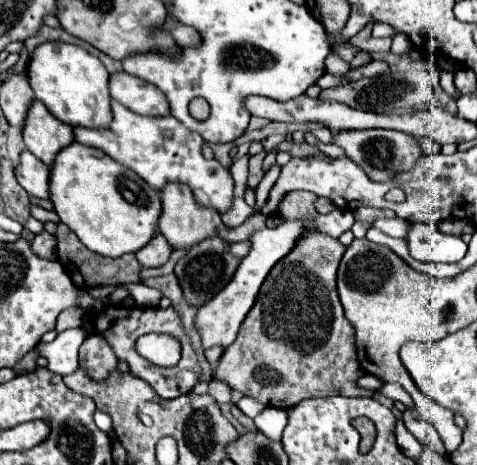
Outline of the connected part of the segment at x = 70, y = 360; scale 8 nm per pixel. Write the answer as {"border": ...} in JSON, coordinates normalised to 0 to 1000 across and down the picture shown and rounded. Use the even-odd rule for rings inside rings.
{"border":[[[182,703],[140,708],[115,725],[107,738],[82,738],[78,751],[90,768],[99,768],[99,794],[119,806],[149,806],[161,798],[161,755],[182,720]]]}

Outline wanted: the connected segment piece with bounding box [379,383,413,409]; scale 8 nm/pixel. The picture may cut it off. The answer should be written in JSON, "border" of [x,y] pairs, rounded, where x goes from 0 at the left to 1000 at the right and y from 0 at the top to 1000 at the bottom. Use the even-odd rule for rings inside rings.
{"border":[[[807,824],[795,843],[824,862],[841,862],[853,880],[866,880],[860,849],[836,826]]]}

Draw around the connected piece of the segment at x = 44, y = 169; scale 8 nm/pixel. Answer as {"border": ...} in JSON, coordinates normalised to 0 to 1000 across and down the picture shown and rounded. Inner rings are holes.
{"border":[[[57,320],[40,338],[40,355],[31,363],[40,398],[78,428],[103,428],[103,359],[86,351]]]}

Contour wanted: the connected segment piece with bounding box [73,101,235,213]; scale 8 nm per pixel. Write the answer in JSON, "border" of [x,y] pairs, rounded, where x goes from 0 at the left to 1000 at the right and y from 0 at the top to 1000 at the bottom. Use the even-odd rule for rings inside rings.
{"border":[[[233,217],[237,260],[220,277],[178,277],[157,273],[157,303],[182,316],[212,320],[254,355],[279,363],[300,389],[308,389],[325,411],[338,411],[354,394],[384,394],[400,406],[409,432],[421,445],[451,449],[455,458],[472,458],[488,445],[488,381],[476,359],[468,359],[455,342],[430,342],[421,329],[426,295],[417,286],[392,277],[367,252],[300,252],[266,230]]]}

